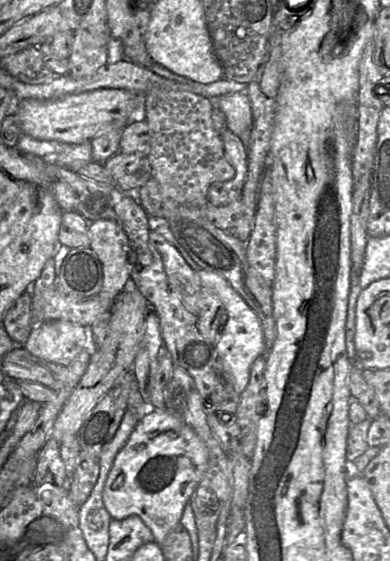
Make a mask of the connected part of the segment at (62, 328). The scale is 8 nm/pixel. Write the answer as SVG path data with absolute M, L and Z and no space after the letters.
M65 320L43 321L33 326L23 346L40 359L64 366L72 363L83 349L88 349L91 354L96 349L94 336L89 338L89 328Z

